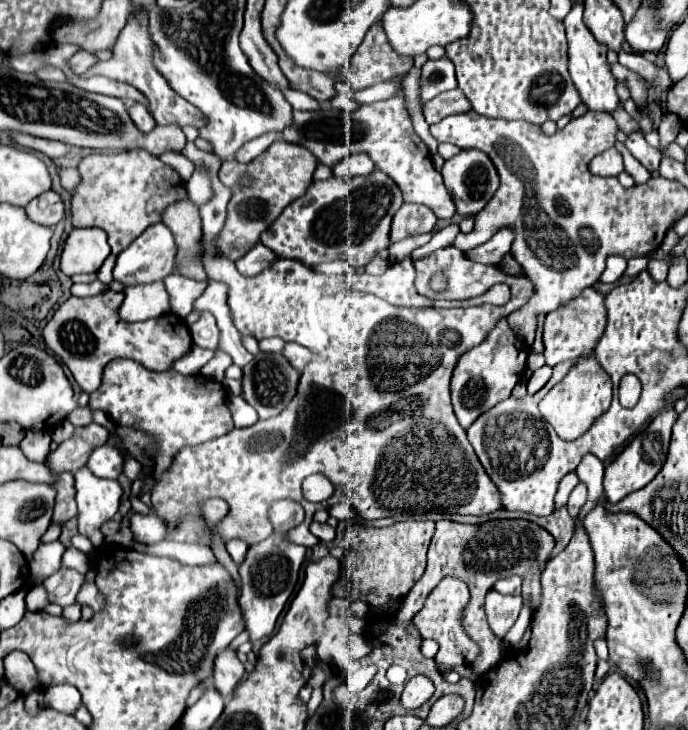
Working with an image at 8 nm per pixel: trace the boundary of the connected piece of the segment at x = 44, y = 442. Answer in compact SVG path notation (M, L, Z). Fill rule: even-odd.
M30 431L22 439L20 449L24 451L24 455L30 461L44 463L46 457L48 457L48 453L50 453L50 435L48 433L42 433L42 431Z

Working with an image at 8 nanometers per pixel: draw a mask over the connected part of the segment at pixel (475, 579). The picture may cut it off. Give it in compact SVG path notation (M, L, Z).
M502 519L488 521L482 525L462 525L452 521L438 521L436 533L428 549L428 567L422 579L412 587L412 591L402 601L400 609L394 613L394 619L408 623L424 605L426 597L432 593L444 577L458 577L470 587L470 603L462 615L464 631L472 637L482 649L482 627L484 627L484 597L492 585L508 575L522 577L522 595L530 599L532 609L540 603L540 573L554 549L554 537L540 529L538 525L522 519Z

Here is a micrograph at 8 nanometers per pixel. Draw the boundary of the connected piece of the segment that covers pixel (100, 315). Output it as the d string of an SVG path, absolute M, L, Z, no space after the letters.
M106 291L86 299L70 297L54 311L50 321L42 329L42 337L48 349L62 359L80 389L86 393L92 393L100 387L106 363L116 357L138 361L152 371L168 371L192 347L188 327L184 325L186 321L178 315L166 313L152 321L126 323L116 317L116 309L120 307L120 303L122 293L116 291Z

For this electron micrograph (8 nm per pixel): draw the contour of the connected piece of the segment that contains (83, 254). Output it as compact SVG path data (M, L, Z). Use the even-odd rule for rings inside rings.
M98 227L72 229L60 255L60 271L68 277L76 273L94 273L110 255L106 233Z

